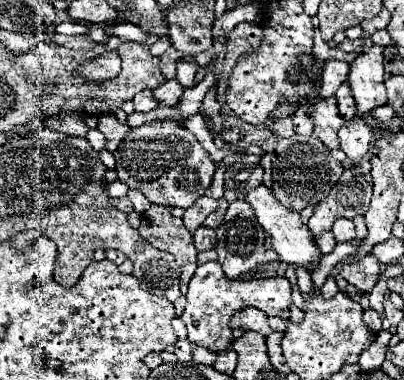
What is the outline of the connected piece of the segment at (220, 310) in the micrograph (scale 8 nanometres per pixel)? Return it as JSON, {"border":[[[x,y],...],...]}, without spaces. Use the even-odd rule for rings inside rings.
{"border":[[[217,260],[205,262],[195,270],[195,276],[189,282],[187,290],[187,306],[181,314],[181,320],[187,326],[189,340],[193,344],[199,344],[211,352],[223,350],[231,342],[231,328],[229,318],[237,310],[243,308],[257,308],[265,312],[267,316],[279,316],[279,318],[289,318],[289,306],[291,306],[291,284],[287,278],[255,278],[251,280],[227,278],[223,274],[223,268],[219,266]]]}

